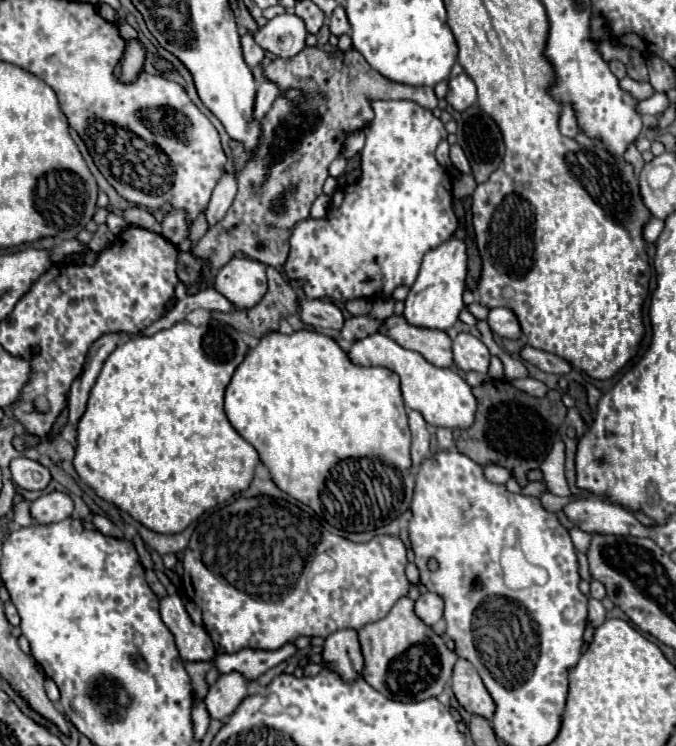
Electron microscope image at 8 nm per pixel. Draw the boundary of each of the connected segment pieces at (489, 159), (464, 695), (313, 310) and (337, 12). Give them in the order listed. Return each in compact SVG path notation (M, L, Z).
M472 105L460 115L456 137L466 151L476 181L484 183L498 169L506 151L496 121L478 105Z
M458 659L452 675L452 691L458 703L472 715L480 715L484 719L492 719L494 701L490 699L478 671L466 659Z
M298 299L298 309L302 321L316 329L332 329L338 331L344 323L342 311L328 299Z
M340 5L340 7L336 7L336 9L334 9L334 13L332 13L330 31L332 31L332 35L336 35L336 37L350 33L350 23L348 23L348 19L346 19L346 11L344 11L344 7L342 7L342 5Z

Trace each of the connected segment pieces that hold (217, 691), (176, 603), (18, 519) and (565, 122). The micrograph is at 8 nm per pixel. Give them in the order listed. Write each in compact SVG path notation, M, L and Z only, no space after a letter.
M236 671L220 675L218 681L208 689L208 695L204 699L210 719L224 721L224 717L230 717L244 699L244 695L246 695L246 679L242 679L242 675L238 675Z
M180 592L160 599L160 615L176 641L176 649L184 661L212 661L216 651L204 627L194 625L185 609Z
M18 503L16 505L16 509L14 509L14 523L18 527L28 527L28 525L34 523L34 519L32 519L32 515L28 511L28 503Z
M562 105L562 113L560 113L560 133L566 135L566 137L576 137L578 135L578 125L576 125L576 119L574 119L574 111L570 105Z

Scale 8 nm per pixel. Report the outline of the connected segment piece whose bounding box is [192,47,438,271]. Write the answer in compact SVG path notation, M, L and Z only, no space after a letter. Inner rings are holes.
M304 47L290 59L274 59L264 67L264 75L278 83L282 91L290 87L302 89L306 99L294 107L280 95L262 119L260 147L238 177L238 195L232 207L192 249L194 257L208 261L212 271L224 267L236 253L244 253L270 267L282 267L286 263L292 229L298 221L308 217L314 199L320 197L328 177L328 165L340 155L346 137L372 121L374 99L408 99L430 111L438 107L438 97L432 87L394 83L374 71L356 49L350 53L326 53L318 47ZM290 185L296 185L296 195L288 195L284 215L276 215L272 203Z

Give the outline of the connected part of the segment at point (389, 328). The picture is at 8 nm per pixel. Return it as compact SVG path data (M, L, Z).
M390 315L384 319L382 329L404 349L422 353L424 359L438 367L452 367L452 339L448 333L428 327L414 327L406 323L402 315Z

